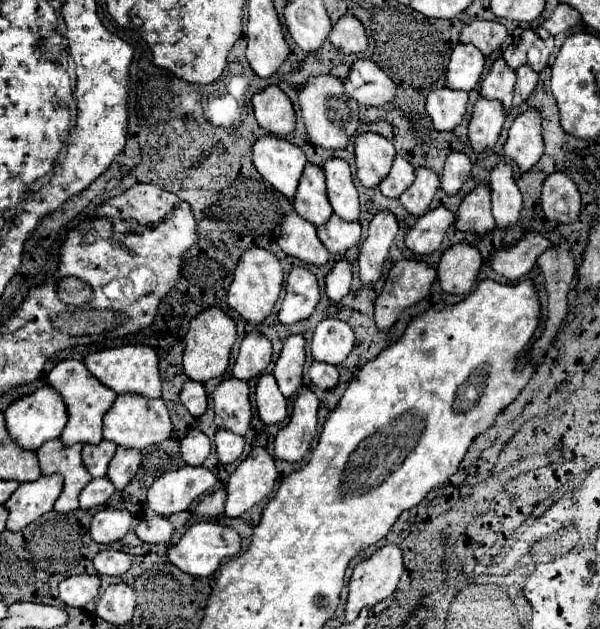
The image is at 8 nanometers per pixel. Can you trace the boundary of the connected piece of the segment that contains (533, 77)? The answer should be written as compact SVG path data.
M520 66L516 70L516 86L514 86L514 106L520 106L522 102L528 100L528 96L534 92L536 82L538 82L538 74L530 68L530 66Z

